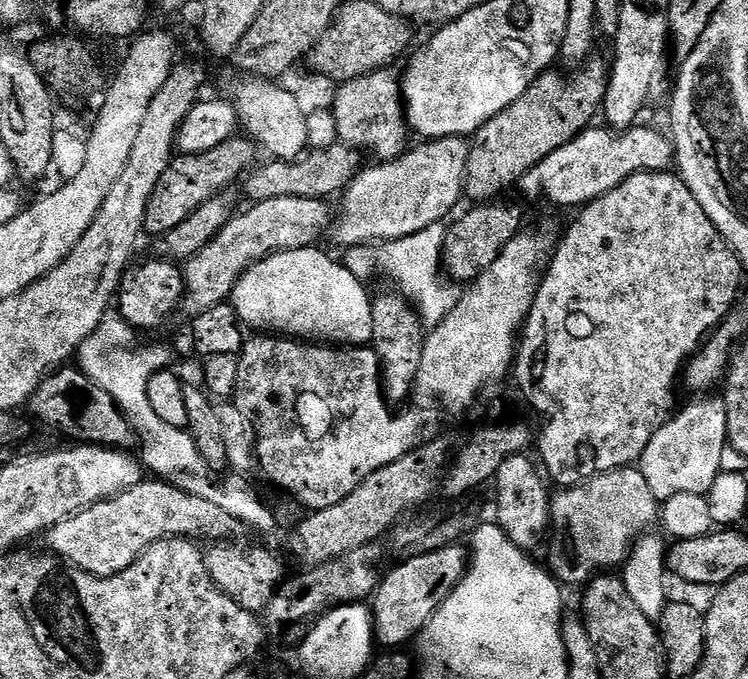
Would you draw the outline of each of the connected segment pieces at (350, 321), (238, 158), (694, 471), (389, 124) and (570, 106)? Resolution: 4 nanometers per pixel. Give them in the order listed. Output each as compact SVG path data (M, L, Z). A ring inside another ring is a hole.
M319 247L295 248L289 252L275 252L272 256L267 256L265 260L260 260L257 264L251 264L244 271L242 278L236 283L236 289L232 291L230 303L240 316L241 324L252 330L259 330L264 334L279 334L285 338L311 338L316 342L323 342L328 346L368 346L372 342L372 300L366 289L365 281L358 279L339 259L331 260L324 252L319 252Z
M237 134L222 142L222 146L214 146L214 150L206 150L197 156L177 155L166 174L162 174L158 186L154 186L154 194L150 194L144 219L145 233L149 237L152 235L152 238L159 238L174 230L174 226L182 226L190 214L228 190L224 188L230 187L240 175L243 177L257 163L256 152L258 153L258 145L255 140Z
M716 394L692 398L684 409L677 411L658 429L650 446L640 456L638 467L650 482L657 501L674 498L674 494L705 495L712 489L724 467L724 454L729 451L728 411L723 399Z
M392 70L371 72L353 80L343 81L336 92L336 101L330 104L331 112L337 119L337 134L343 143L351 148L368 152L377 161L398 158L410 147L408 119L404 117L402 80Z
M589 59L583 66L575 69L571 73L572 80L564 80L563 71L560 73L556 72L557 70L549 70L542 73L526 90L526 94L518 98L518 102L502 110L502 114L490 118L490 122L486 122L475 136L471 137L466 162L466 178L464 179L467 199L472 199L472 202L492 202L503 197L500 195L511 184L512 187L519 185L523 176L534 166L538 166L538 162L542 162L546 154L554 154L558 146L566 146L566 142L570 142L579 132L584 131L595 121L592 119L598 116L604 107L604 95L608 90L610 77L609 65L605 61L603 64L602 61L596 59Z

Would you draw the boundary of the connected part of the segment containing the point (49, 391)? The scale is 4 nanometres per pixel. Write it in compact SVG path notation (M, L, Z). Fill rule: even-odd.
M61 366L48 373L36 388L30 409L44 424L69 436L69 441L81 444L101 444L104 448L131 449L134 433L122 410L88 375L76 366Z

